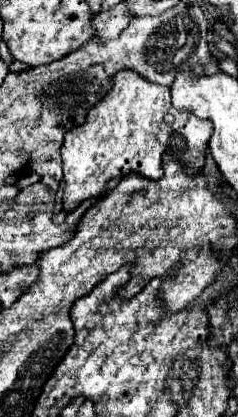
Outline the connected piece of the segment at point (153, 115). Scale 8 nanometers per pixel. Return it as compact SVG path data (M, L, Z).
M118 71L112 77L112 89L90 109L84 123L64 135L64 211L74 211L86 199L98 199L106 193L108 181L138 173L146 179L160 179L162 155L172 147L172 135L184 139L190 175L202 173L206 163L208 141L212 137L210 121L174 109L170 88L152 85L134 71Z

